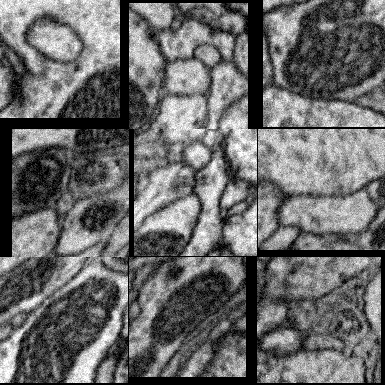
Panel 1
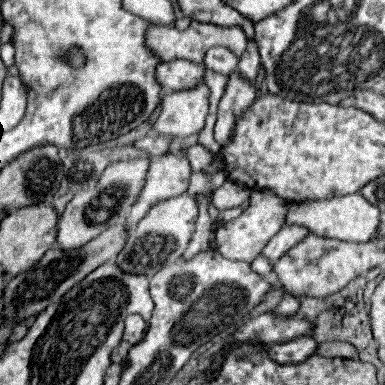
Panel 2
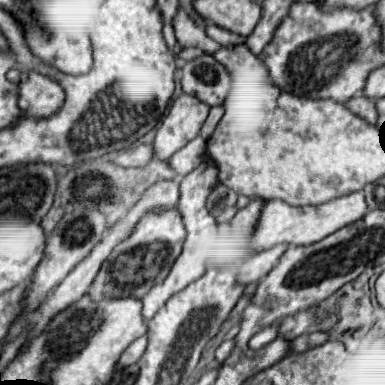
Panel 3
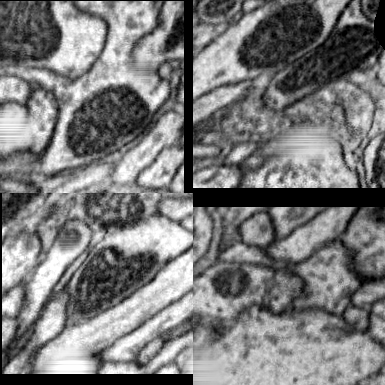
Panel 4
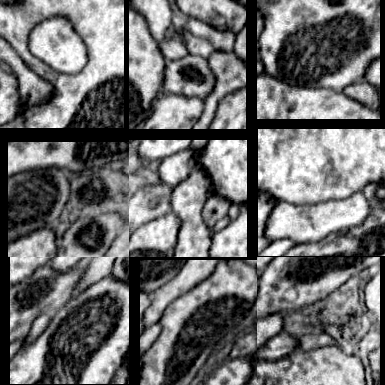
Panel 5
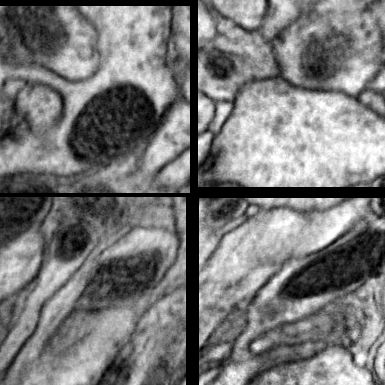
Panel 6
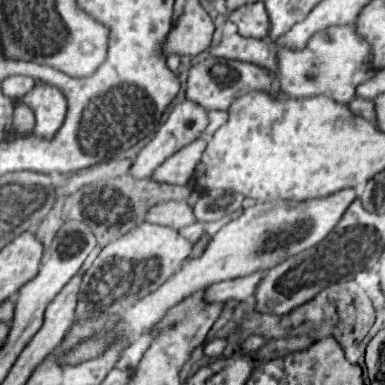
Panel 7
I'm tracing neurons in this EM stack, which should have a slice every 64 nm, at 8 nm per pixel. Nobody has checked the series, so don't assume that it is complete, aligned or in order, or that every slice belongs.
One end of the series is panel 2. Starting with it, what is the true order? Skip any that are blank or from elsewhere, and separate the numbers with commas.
2, 1, 5, 3, 6, 7, 4

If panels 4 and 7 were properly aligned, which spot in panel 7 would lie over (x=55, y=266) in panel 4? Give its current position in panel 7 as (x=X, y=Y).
(x=54, y=277)

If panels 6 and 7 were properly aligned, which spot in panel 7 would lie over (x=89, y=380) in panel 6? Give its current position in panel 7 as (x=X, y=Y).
(x=93, y=379)

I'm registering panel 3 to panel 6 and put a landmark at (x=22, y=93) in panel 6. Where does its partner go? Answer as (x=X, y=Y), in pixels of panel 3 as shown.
(x=24, y=88)

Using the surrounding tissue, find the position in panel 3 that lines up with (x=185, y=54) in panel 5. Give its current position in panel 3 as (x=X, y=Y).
(x=194, y=55)

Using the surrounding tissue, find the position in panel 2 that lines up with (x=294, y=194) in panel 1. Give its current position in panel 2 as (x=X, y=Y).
(x=290, y=202)

